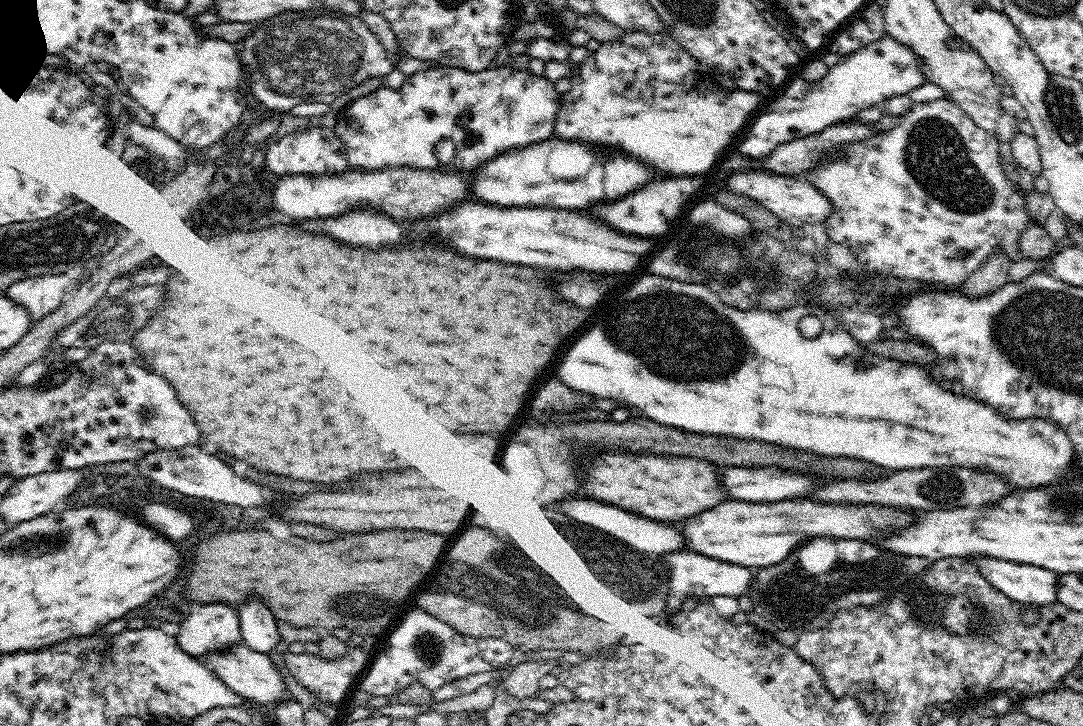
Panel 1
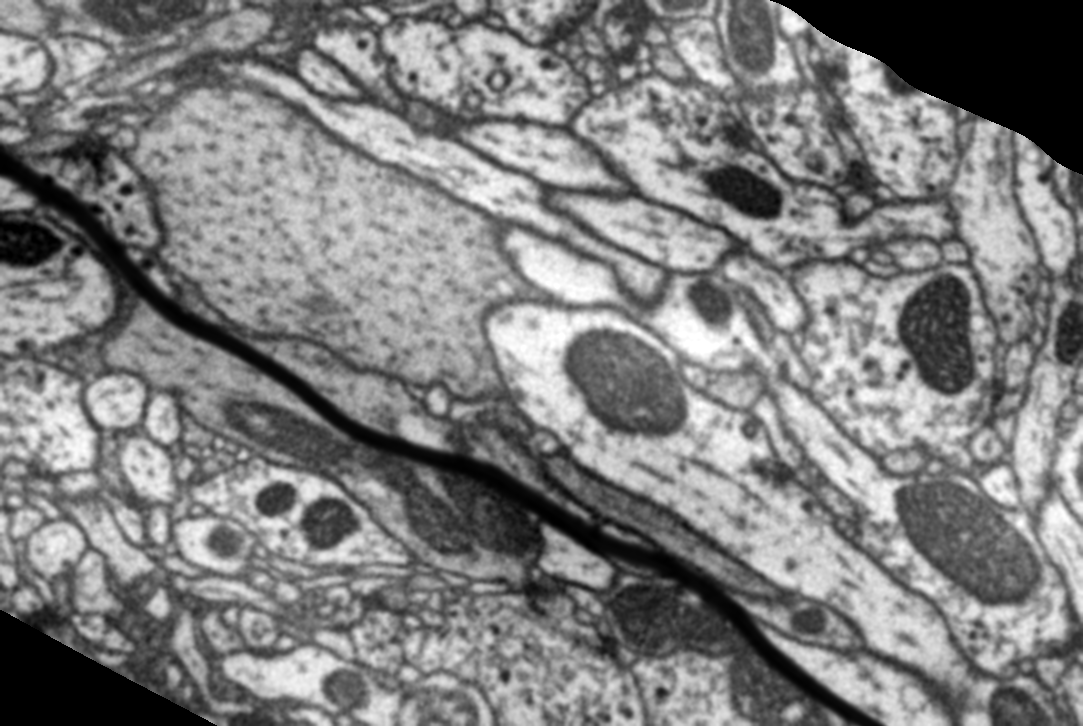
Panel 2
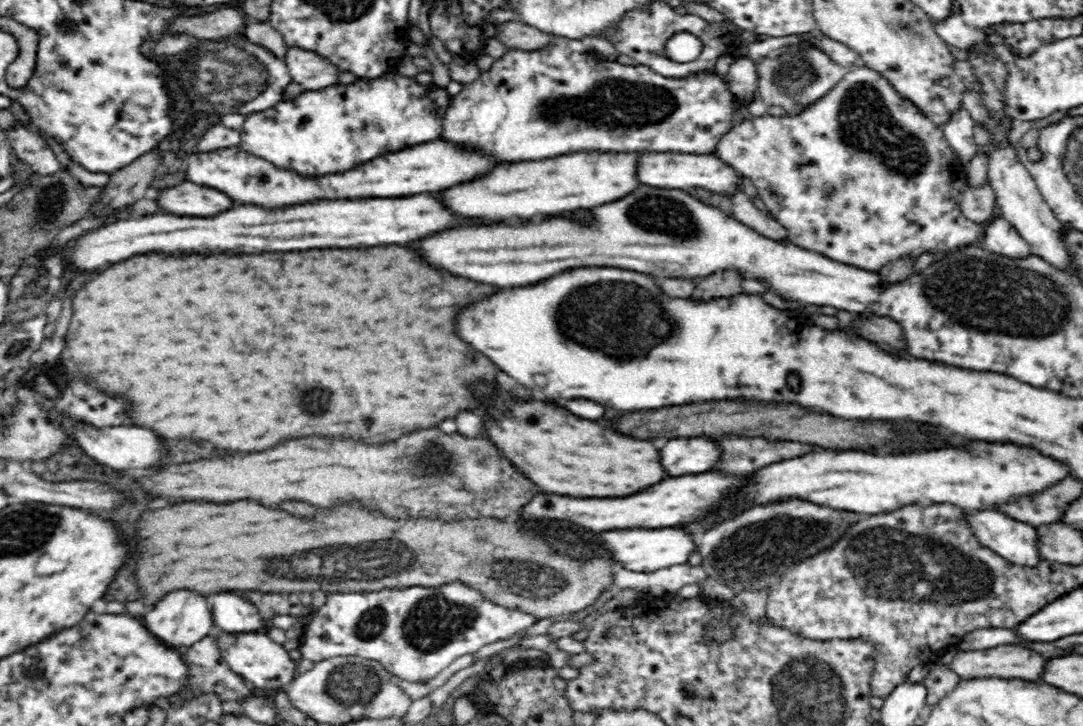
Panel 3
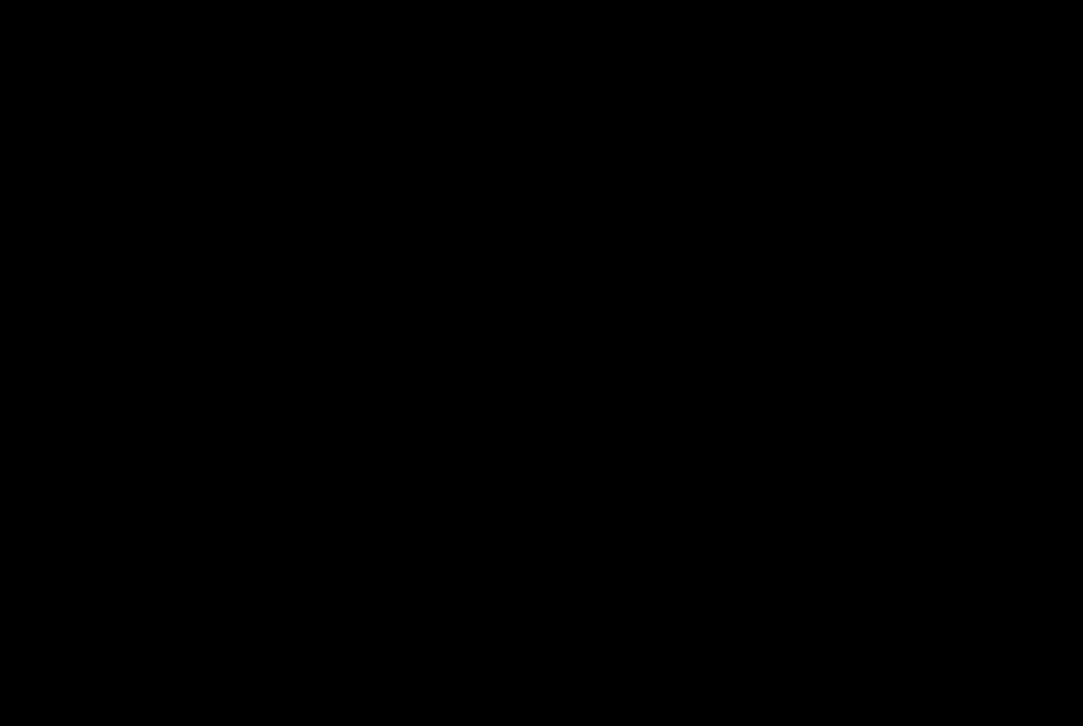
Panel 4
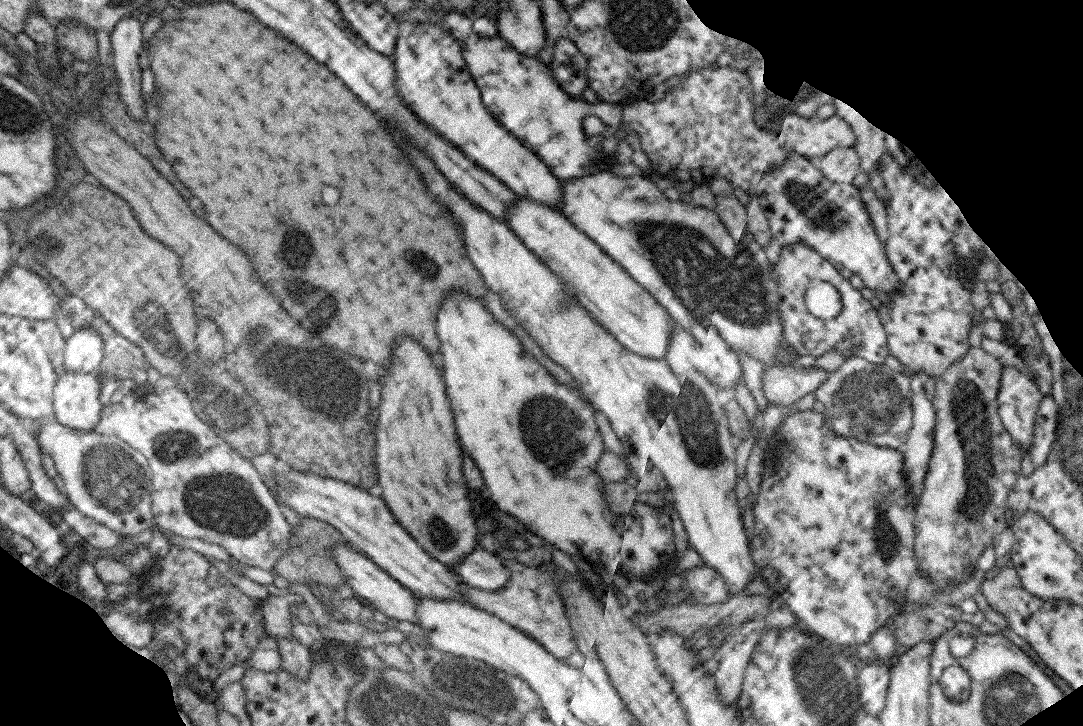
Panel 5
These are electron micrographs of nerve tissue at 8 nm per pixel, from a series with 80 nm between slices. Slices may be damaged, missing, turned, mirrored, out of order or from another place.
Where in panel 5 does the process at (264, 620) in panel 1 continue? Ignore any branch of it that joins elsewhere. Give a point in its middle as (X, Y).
(84, 355)

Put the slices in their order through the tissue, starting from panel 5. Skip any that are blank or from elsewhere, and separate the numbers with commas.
5, 3, 2, 1

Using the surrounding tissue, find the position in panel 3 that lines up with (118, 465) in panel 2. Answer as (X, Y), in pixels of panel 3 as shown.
(220, 665)

